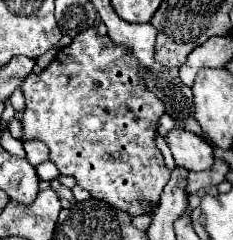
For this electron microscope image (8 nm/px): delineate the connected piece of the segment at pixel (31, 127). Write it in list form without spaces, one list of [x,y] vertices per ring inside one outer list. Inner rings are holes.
[[[91,27],[79,33],[71,45],[57,51],[55,59],[43,69],[43,73],[27,75],[21,89],[27,103],[21,117],[21,141],[39,139],[47,143],[51,149],[51,161],[61,175],[75,177],[77,185],[87,189],[93,197],[103,199],[129,215],[143,215],[159,201],[171,175],[163,155],[155,147],[157,121],[165,113],[165,105],[145,87],[145,83],[141,83],[141,77],[137,75],[137,59],[133,59],[125,47],[117,47],[109,37],[99,37],[97,29]]]

